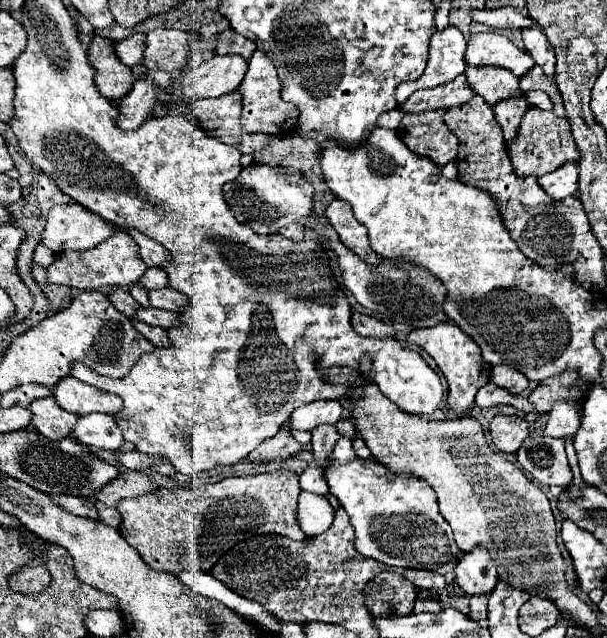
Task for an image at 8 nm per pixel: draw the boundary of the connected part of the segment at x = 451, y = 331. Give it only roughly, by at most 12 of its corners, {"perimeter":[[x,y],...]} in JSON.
{"perimeter":[[456,324],[412,330],[448,380],[448,404],[466,414],[492,366]]}

